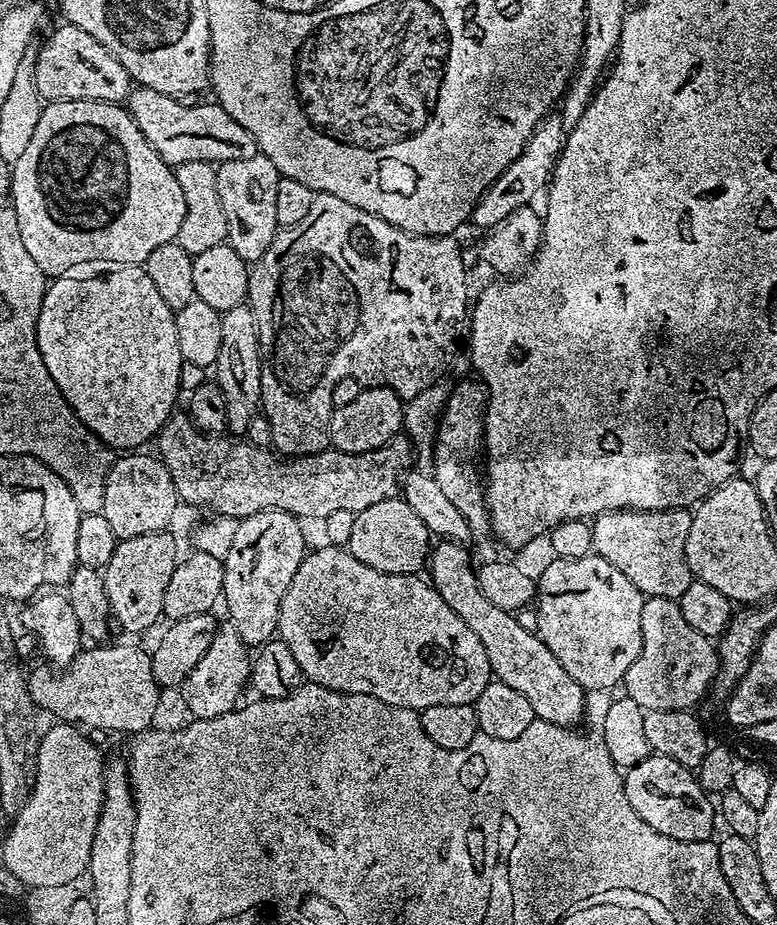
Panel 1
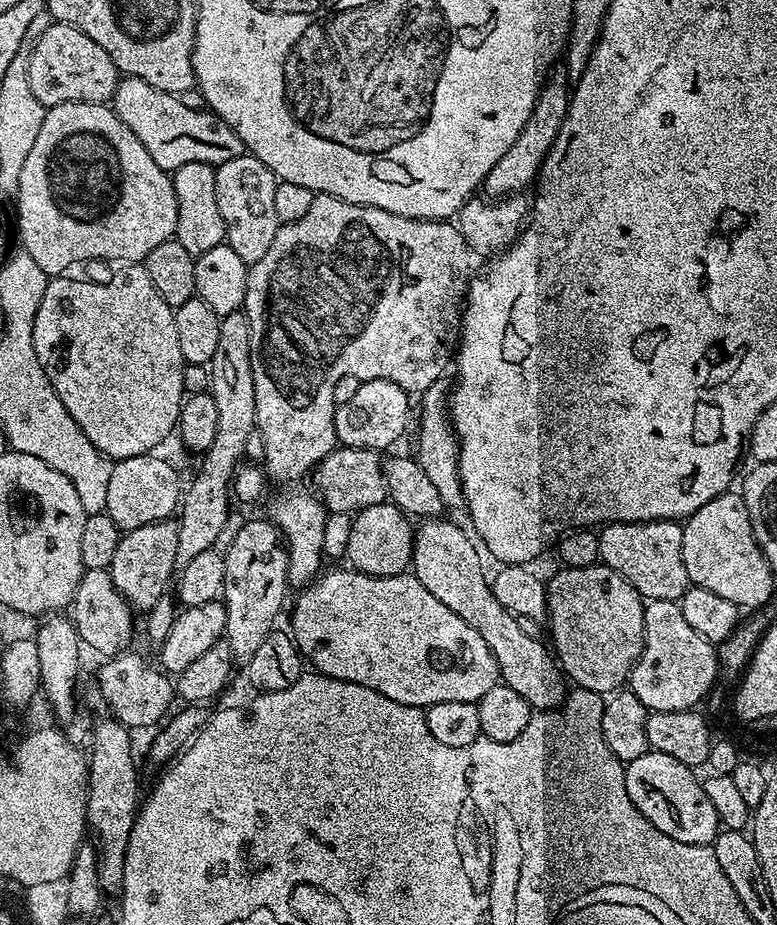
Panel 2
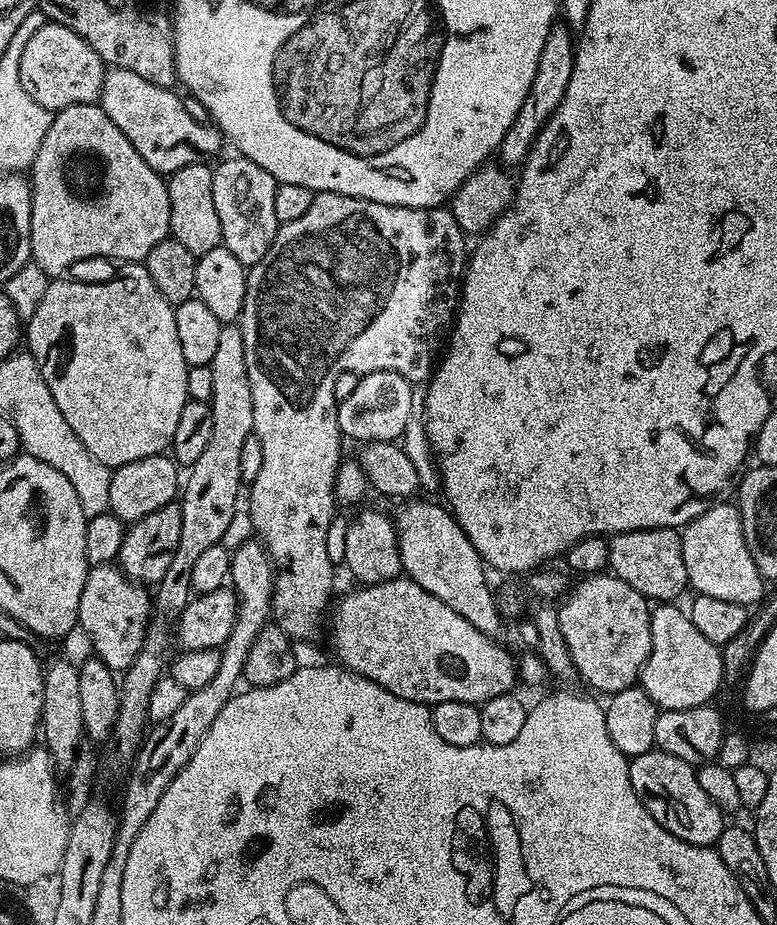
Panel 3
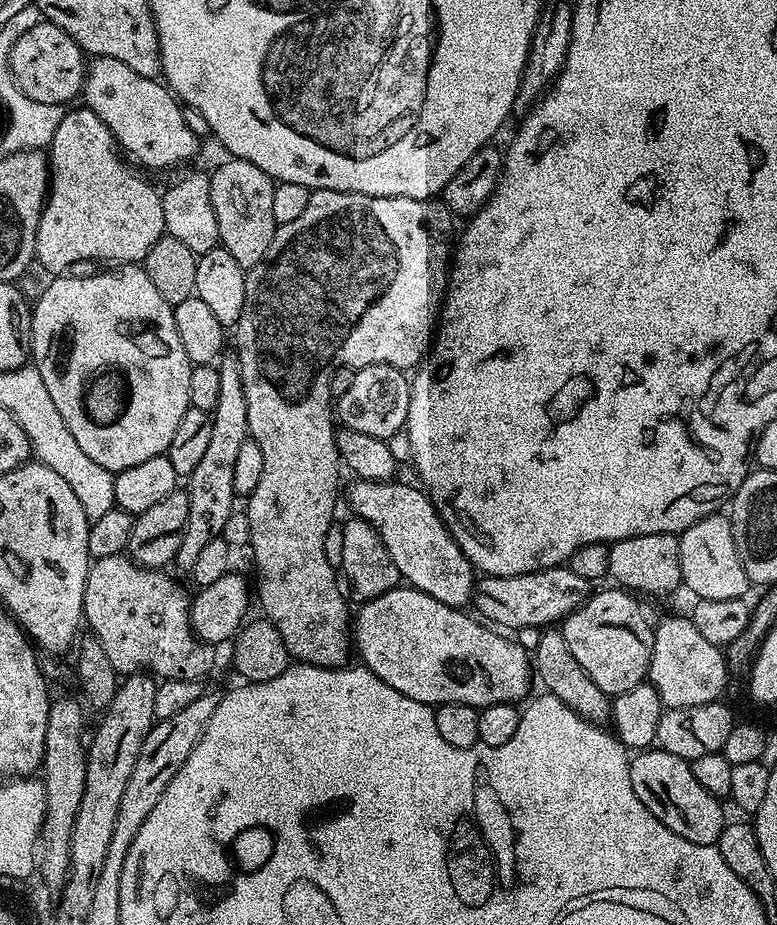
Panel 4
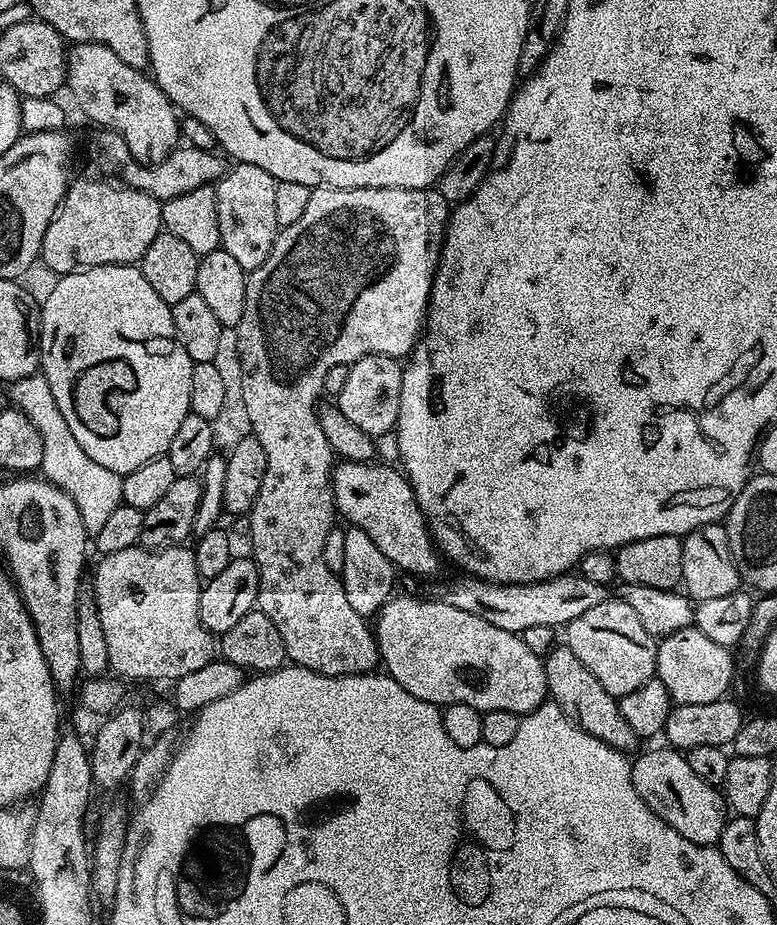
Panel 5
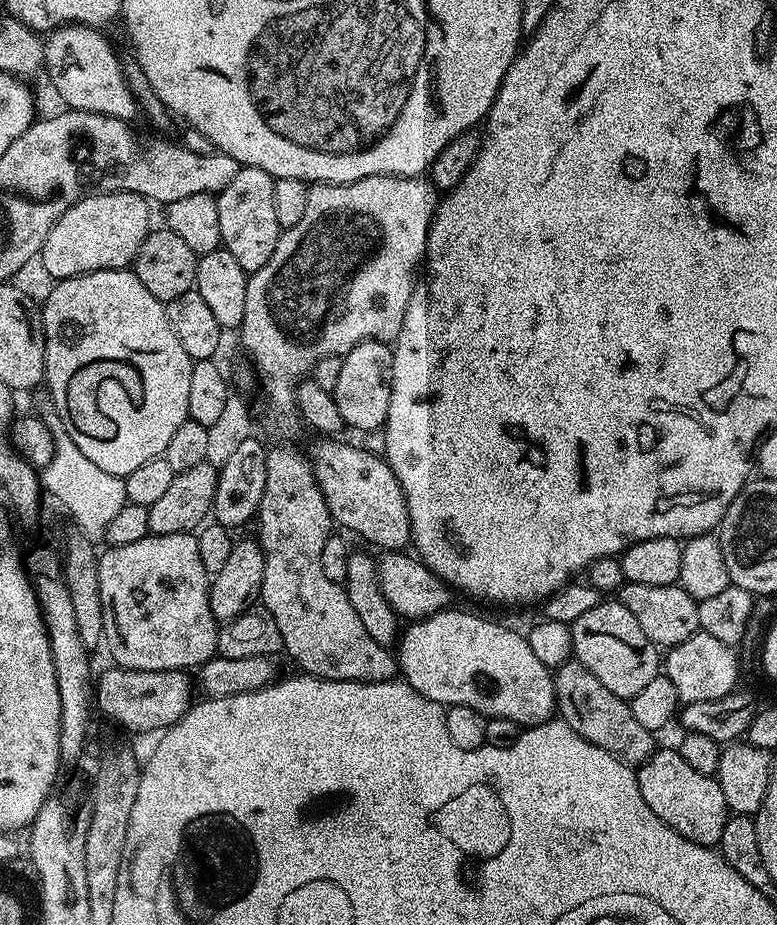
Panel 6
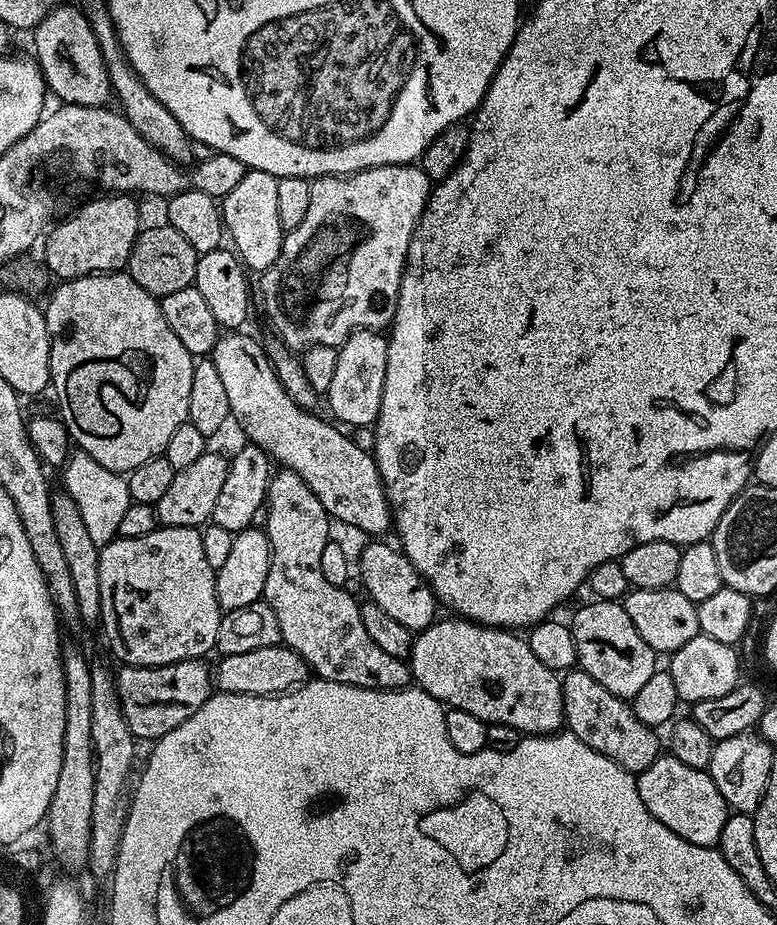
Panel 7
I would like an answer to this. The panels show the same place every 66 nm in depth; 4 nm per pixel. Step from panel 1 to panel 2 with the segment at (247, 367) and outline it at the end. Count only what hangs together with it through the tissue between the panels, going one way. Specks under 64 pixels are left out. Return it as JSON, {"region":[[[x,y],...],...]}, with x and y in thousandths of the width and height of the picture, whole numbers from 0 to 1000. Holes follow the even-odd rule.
{"region":[[[313,336],[299,337],[295,342],[283,343],[283,351],[281,352],[281,375],[275,378],[275,387],[270,395],[270,423],[275,435],[281,438],[281,469],[275,469],[275,478],[270,478],[270,482],[256,494],[257,507],[252,510],[252,516],[247,519],[247,524],[241,524],[239,531],[234,536],[234,544],[229,549],[229,565],[232,572],[229,573],[229,599],[227,600],[228,615],[238,614],[245,606],[247,606],[254,599],[260,599],[260,595],[270,595],[278,591],[278,583],[286,576],[286,571],[291,568],[291,562],[296,555],[296,547],[293,547],[293,539],[297,542],[301,536],[301,520],[304,518],[304,508],[310,505],[311,498],[315,496],[314,488],[317,486],[317,472],[323,467],[329,466],[329,444],[327,443],[327,400],[322,400],[322,352],[319,346],[314,342]]]}

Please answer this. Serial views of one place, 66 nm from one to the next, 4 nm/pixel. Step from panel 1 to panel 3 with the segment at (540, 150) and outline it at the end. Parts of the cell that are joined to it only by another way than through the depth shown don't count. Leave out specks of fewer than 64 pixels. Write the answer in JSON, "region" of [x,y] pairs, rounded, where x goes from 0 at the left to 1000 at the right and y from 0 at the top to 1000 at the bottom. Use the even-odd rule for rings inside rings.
{"region":[[[725,24],[712,26],[708,35],[703,37],[703,45],[698,49],[698,58],[692,62],[692,76],[687,76],[687,89],[682,89],[677,110],[672,110],[672,119],[667,119],[667,128],[656,132],[656,141],[651,141],[641,161],[642,176],[650,183],[659,184],[659,181],[663,183],[673,178],[681,162],[685,161],[685,155],[690,152],[690,146],[723,110],[728,102],[728,93],[734,93],[734,80],[739,80],[740,62],[737,31]]]}

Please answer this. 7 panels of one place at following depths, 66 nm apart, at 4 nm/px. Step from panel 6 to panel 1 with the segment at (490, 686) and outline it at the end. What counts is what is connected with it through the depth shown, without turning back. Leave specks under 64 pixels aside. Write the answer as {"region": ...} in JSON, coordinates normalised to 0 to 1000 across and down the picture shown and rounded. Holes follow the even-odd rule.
{"region":[[[416,590],[407,592],[393,600],[391,605],[384,612],[384,621],[378,621],[378,629],[373,629],[373,638],[368,638],[368,646],[363,646],[363,659],[360,661],[359,691],[373,698],[378,711],[389,724],[391,735],[420,742],[427,748],[449,748],[450,750],[476,750],[476,755],[486,755],[492,759],[502,759],[502,763],[517,763],[519,765],[552,765],[553,763],[569,763],[570,761],[605,761],[611,762],[615,750],[625,746],[628,736],[634,734],[633,721],[625,711],[625,703],[620,694],[615,694],[615,685],[569,651],[564,638],[557,636],[550,626],[539,627],[539,622],[515,622],[512,619],[492,619],[479,615],[470,608],[456,603],[443,590]]]}

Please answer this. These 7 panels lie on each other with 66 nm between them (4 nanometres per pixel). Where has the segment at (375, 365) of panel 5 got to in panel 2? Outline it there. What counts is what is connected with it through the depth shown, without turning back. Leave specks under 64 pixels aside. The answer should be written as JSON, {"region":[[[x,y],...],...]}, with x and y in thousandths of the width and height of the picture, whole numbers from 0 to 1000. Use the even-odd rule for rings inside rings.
{"region":[[[471,411],[444,437],[432,442],[430,461],[434,477],[444,484],[495,486],[525,463],[526,425],[501,411]]]}

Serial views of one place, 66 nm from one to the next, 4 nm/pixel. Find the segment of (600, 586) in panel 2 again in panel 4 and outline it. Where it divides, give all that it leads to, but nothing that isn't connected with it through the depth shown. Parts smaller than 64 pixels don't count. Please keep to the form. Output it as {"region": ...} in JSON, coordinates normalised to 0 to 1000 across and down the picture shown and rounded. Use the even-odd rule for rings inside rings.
{"region":[[[797,635],[763,639],[746,657],[739,659],[723,671],[723,682],[734,707],[744,711],[744,720],[759,729],[784,755],[806,750],[816,742],[830,738],[839,710],[842,679],[829,667],[824,653],[815,641]]]}

